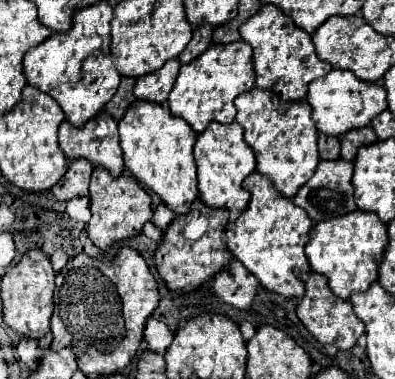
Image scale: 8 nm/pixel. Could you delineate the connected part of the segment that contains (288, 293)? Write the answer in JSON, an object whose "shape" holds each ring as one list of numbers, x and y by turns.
{"shape":[[252,171,246,179,244,179,244,189,250,191,250,203,248,207,238,215,236,221,228,223,226,225,226,231,224,231,224,237,226,237,226,245,228,249,232,251,232,255,242,261,242,265,252,273,256,275,256,279,262,283,262,287,266,287,268,291,274,291,274,293,280,293,284,297,302,297,304,293,304,281,300,277,294,275,294,269,298,271,310,271,310,265,306,261,306,255,304,255,304,245,306,245,306,237,308,237,308,231,312,229,312,221,308,217,308,213,304,209,300,209,298,205,292,203,292,199,288,197,282,197,278,193,278,189,274,189,274,185,258,171]]}

